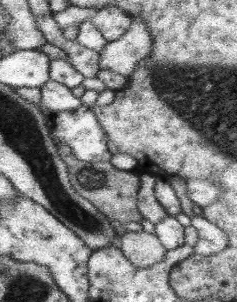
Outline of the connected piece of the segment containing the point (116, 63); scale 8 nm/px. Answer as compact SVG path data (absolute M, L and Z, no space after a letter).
M142 18L133 19L127 32L100 50L98 65L128 77L137 64L151 54L153 39Z

